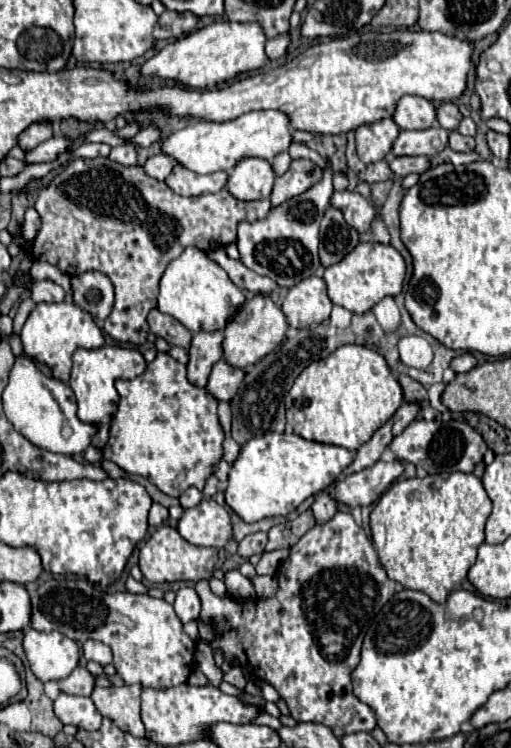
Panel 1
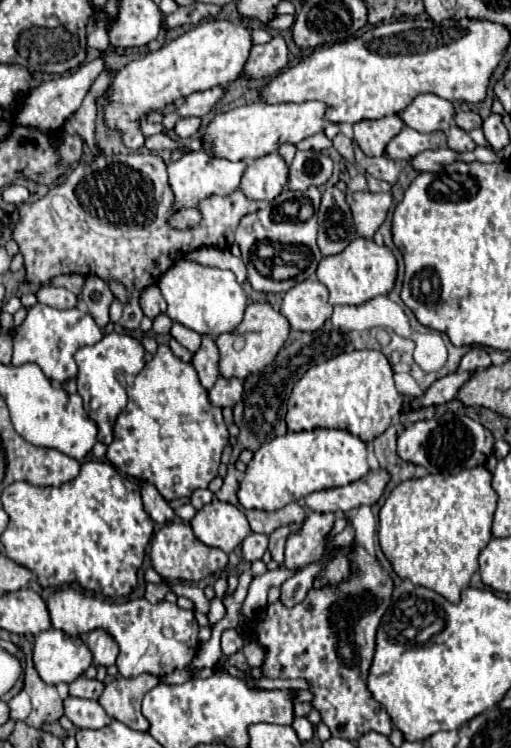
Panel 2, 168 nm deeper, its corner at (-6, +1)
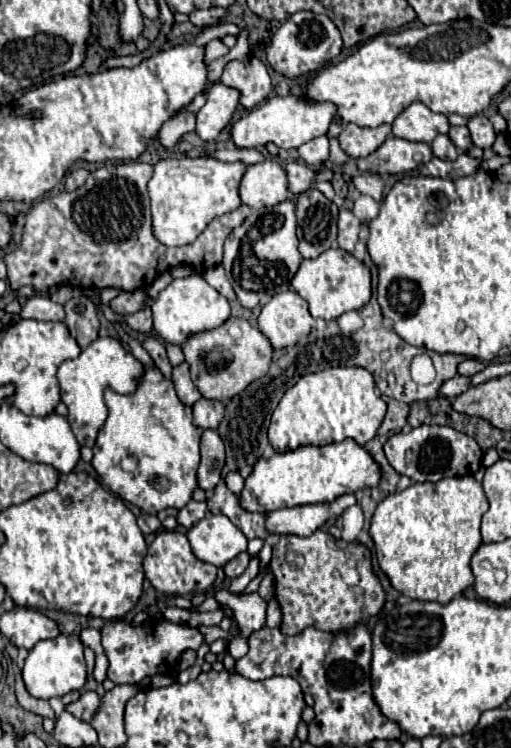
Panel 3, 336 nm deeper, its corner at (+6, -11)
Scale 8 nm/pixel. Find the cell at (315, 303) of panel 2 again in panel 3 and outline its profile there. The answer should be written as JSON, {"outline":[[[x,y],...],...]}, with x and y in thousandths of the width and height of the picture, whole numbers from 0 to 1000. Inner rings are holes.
{"outline":[[[575,388],[532,396],[505,422],[509,444],[528,455],[532,465],[560,465],[603,449],[618,428],[603,417],[603,404]]]}

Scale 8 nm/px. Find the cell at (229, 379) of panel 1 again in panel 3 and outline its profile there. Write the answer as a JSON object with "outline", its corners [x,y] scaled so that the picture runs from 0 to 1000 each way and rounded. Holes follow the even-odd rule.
{"outline":[[[391,532],[376,543],[380,567],[395,575],[423,575],[431,570],[431,561],[438,559],[438,540],[427,535],[403,535]]]}

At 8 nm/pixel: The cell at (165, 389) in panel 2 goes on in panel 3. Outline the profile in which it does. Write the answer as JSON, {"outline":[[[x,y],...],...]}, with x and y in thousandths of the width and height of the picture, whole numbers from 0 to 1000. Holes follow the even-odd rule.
{"outline":[[[290,495],[278,503],[274,516],[266,519],[262,527],[227,527],[215,519],[204,524],[204,537],[211,545],[211,559],[204,570],[192,578],[188,594],[184,594],[184,612],[180,623],[192,631],[196,642],[239,668],[270,676],[282,687],[309,687],[321,679],[360,679],[376,658],[384,655],[384,626],[391,620],[391,583],[395,575],[380,570],[376,564],[376,545],[360,543],[341,521],[337,508],[325,508],[313,495]],[[243,610],[262,610],[266,612],[266,626],[262,631],[247,631],[235,623],[235,615]]]}

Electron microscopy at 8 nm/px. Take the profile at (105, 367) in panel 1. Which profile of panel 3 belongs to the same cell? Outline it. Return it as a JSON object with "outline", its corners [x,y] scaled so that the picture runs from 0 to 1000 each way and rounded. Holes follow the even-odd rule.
{"outline":[[[192,452],[184,455],[172,465],[160,468],[160,473],[145,481],[129,481],[117,487],[114,492],[114,511],[117,511],[117,521],[121,521],[121,537],[133,543],[133,564],[141,570],[141,578],[153,588],[153,594],[180,599],[188,591],[188,580],[196,575],[196,570],[204,567],[211,548],[200,545],[200,524],[207,519],[219,521],[266,521],[274,513],[274,503],[282,503],[282,489],[250,471],[243,468],[243,463],[227,455],[227,452]]]}

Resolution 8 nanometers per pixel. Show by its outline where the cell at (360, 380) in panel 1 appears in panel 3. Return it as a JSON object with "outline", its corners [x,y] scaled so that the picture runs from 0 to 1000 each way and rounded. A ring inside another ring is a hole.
{"outline":[[[642,492],[591,503],[564,519],[532,551],[524,588],[536,604],[564,604],[587,596],[634,596],[693,586],[705,596],[728,588],[751,561],[755,537],[736,529],[732,505],[712,492]]]}

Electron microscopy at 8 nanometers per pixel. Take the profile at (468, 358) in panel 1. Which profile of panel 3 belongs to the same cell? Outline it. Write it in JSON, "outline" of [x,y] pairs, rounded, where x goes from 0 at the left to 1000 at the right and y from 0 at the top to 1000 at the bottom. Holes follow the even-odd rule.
{"outline":[[[912,479],[900,489],[896,489],[896,500],[908,500],[908,503],[928,503],[935,497],[947,495],[947,484],[939,481],[928,481],[928,479]]]}

